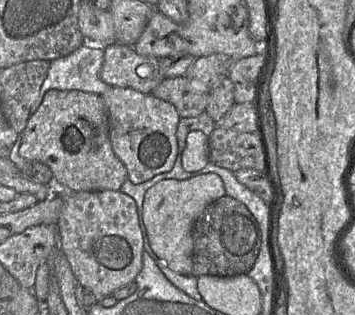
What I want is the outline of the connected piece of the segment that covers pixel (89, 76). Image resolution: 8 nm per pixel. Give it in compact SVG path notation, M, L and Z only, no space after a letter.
M86 41L71 54L50 61L47 76L30 114L38 109L44 95L51 89L81 90L99 95L109 90L111 86L100 78L106 46Z

